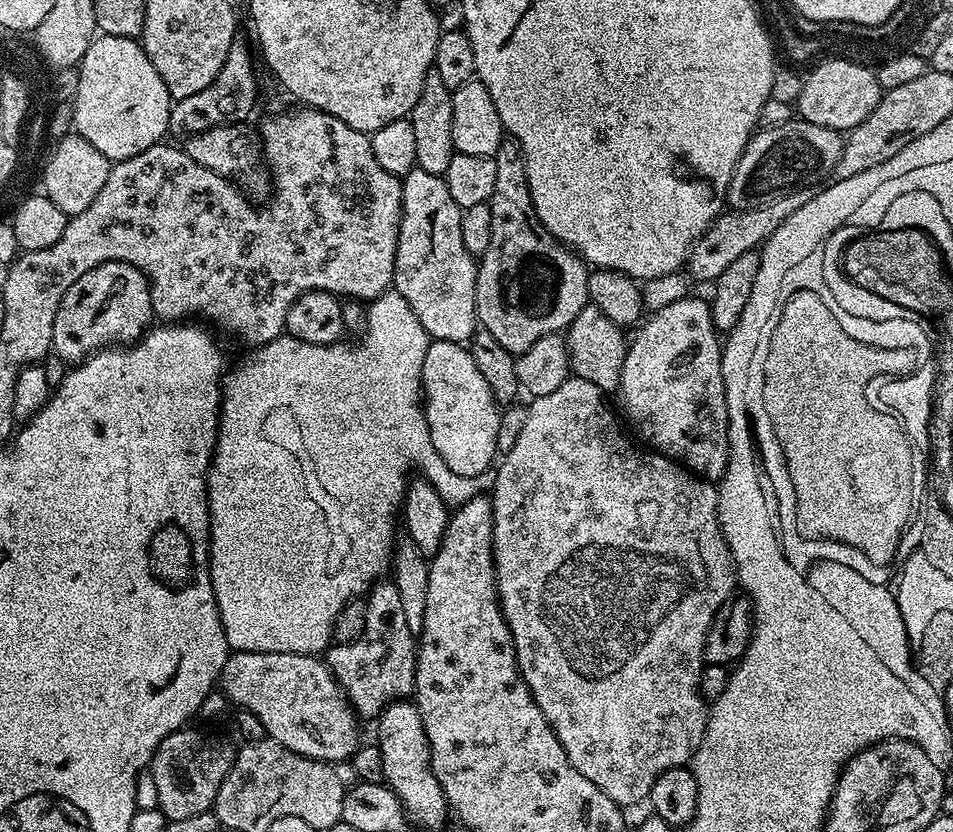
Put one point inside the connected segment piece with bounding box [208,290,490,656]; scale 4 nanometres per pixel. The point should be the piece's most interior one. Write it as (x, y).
(315, 442)

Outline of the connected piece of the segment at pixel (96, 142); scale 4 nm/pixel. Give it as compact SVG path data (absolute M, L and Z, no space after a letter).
M97 35L80 59L78 69L80 77L74 99L74 113L78 118L79 135L86 138L94 150L102 150L108 161L115 162L134 158L134 154L142 154L142 150L165 139L174 101L166 90L166 82L158 78L158 70L154 70L154 62L150 62L144 53L144 45L139 39Z

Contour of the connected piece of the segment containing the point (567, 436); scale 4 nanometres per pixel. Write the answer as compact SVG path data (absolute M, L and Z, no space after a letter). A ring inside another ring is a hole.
M572 374L558 390L531 401L528 413L520 424L520 433L512 449L503 456L495 469L496 480L490 484L492 502L492 557L496 571L496 593L500 609L508 623L514 642L518 670L534 698L538 710L550 722L558 742L566 750L578 774L586 774L606 798L627 806L647 801L654 782L666 770L683 768L700 749L708 725L709 705L700 693L700 675L704 669L706 634L721 606L737 587L736 566L728 549L722 526L718 522L718 488L715 483L689 472L682 464L658 452L639 452L624 437L614 413L608 409L605 393L594 382Z

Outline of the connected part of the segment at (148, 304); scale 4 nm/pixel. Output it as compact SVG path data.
M126 262L99 264L66 290L58 314L54 314L52 352L65 365L75 366L93 352L137 343L149 331L151 320L154 320L152 295L144 273Z

